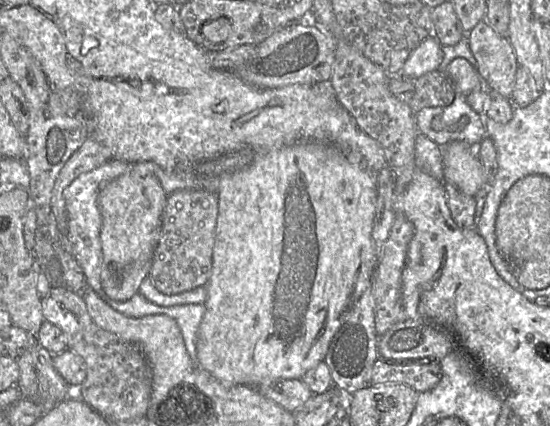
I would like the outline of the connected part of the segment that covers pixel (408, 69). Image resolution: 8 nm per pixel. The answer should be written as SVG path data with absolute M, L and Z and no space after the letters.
M431 34L412 51L403 64L400 75L406 79L416 79L436 71L443 56L442 44Z

